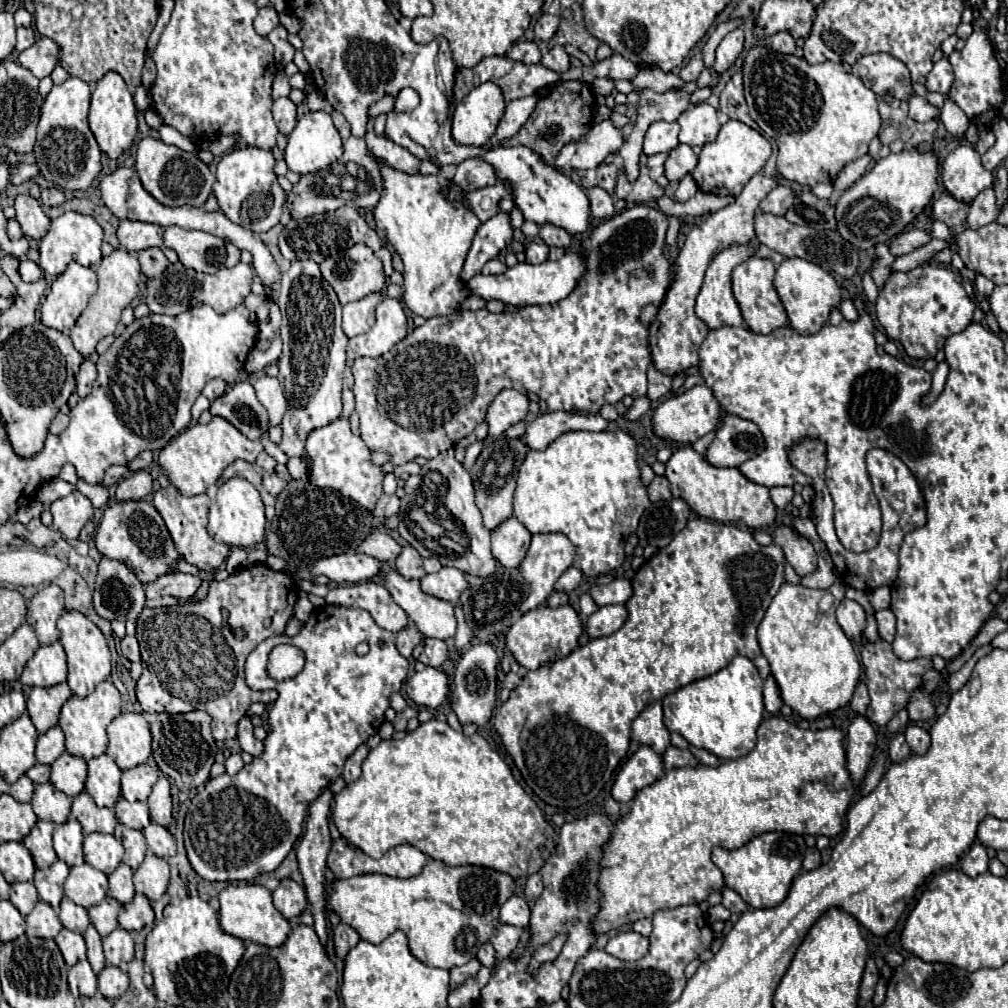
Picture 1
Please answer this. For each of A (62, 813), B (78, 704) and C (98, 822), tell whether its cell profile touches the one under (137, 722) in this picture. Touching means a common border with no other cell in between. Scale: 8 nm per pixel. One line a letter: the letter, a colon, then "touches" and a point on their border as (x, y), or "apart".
A: apart
B: touches (106, 731)
C: apart

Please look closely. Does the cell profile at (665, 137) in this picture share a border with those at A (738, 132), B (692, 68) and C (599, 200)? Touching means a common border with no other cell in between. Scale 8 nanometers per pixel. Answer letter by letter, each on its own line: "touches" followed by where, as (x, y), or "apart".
A: apart
B: apart
C: apart

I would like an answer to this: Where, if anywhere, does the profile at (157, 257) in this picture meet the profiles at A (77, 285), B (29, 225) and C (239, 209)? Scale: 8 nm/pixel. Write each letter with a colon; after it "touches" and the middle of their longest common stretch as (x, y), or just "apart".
A: apart
B: apart
C: apart

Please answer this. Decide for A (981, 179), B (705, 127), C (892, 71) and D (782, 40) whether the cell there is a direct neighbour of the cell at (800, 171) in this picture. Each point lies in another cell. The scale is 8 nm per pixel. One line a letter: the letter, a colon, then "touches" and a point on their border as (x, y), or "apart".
A: apart
B: apart
C: touches (862, 82)
D: touches (778, 50)

